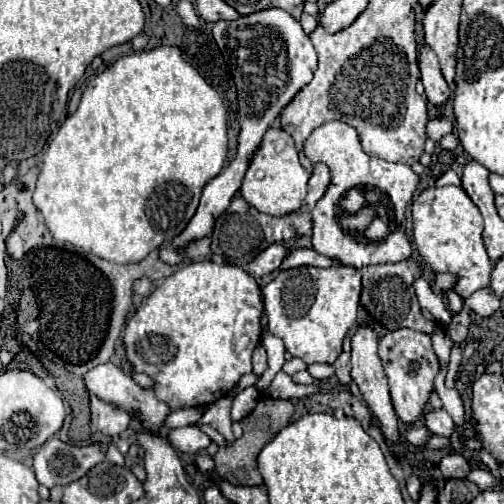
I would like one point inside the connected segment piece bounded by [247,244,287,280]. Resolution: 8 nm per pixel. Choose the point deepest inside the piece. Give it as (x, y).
(271, 258)

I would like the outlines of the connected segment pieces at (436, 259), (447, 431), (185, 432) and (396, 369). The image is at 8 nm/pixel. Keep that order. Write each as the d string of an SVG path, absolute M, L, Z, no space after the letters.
M461 186L429 188L413 200L413 234L417 250L435 274L447 272L457 276L453 290L461 298L469 298L475 290L489 286L493 264L485 252L481 232L481 212Z
M441 408L441 410L431 410L425 414L425 428L433 434L441 434L441 436L451 436L453 434L453 420L451 416Z
M183 426L183 428L171 430L169 440L179 452L185 452L185 454L201 452L211 444L211 438L195 426Z
M399 328L399 330L387 332L379 340L379 356L389 380L393 408L399 420L403 420L405 424L413 424L423 414L423 408L433 390L433 380L439 372L439 362L433 352L429 334L423 334L411 328Z

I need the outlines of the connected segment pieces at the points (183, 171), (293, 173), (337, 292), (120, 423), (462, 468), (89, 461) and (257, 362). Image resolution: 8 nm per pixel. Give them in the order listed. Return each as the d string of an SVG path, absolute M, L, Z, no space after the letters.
M159 46L153 50L139 50L139 52L117 58L111 66L107 66L101 74L97 74L87 84L77 112L63 122L57 136L53 138L47 152L43 154L43 168L41 168L37 188L33 194L33 204L43 214L45 224L55 240L69 242L69 244L83 248L85 252L91 252L109 262L117 262L117 264L139 262L151 250L157 250L163 242L167 242L167 240L175 238L179 232L183 232L183 228L187 226L187 222L191 220L191 216L197 210L203 186L221 172L225 158L227 158L227 110L223 106L221 96L183 58L183 52L177 46Z
M271 126L265 132L259 148L255 150L249 162L247 174L241 184L241 196L259 212L265 212L271 216L285 216L289 212L295 212L301 206L307 194L307 180L309 180L309 172L299 164L297 150L293 146L291 136L283 128Z
M299 266L285 272L279 272L277 278L263 288L263 304L269 320L269 332L283 340L287 352L295 358L301 358L307 364L327 362L333 364L341 354L341 344L351 328L357 326L357 308L361 296L361 274L353 266L341 268L315 268Z
M91 396L91 424L95 430L115 438L129 428L129 422L131 416L123 408L111 402L103 402L97 396Z
M449 452L441 458L439 462L439 470L445 478L467 478L467 474L471 472L469 462L457 454L457 452Z
M51 438L35 454L33 470L39 484L51 490L57 484L65 486L83 478L93 466L105 460L105 452L107 446L101 442L91 446L75 446L59 438Z
M259 344L253 352L253 374L263 374L267 368L267 354L265 348Z

